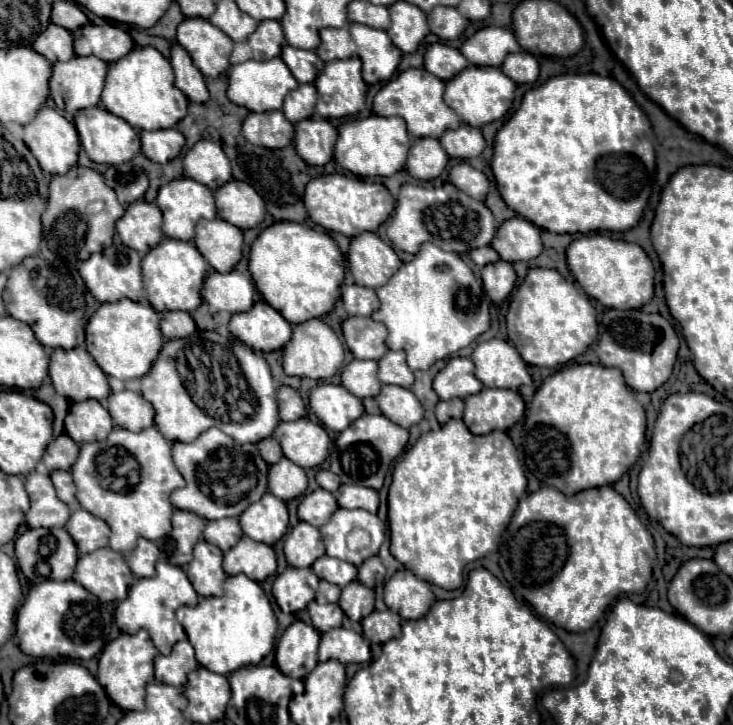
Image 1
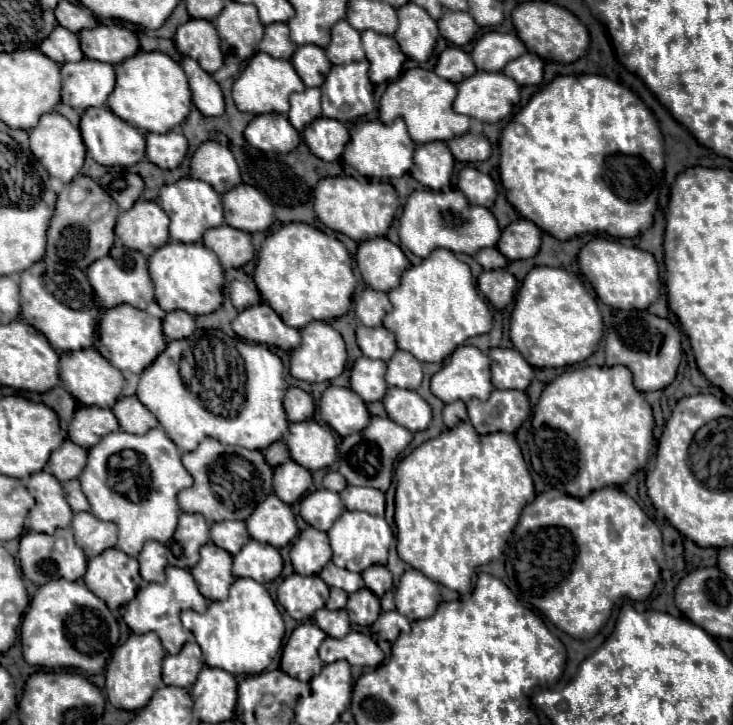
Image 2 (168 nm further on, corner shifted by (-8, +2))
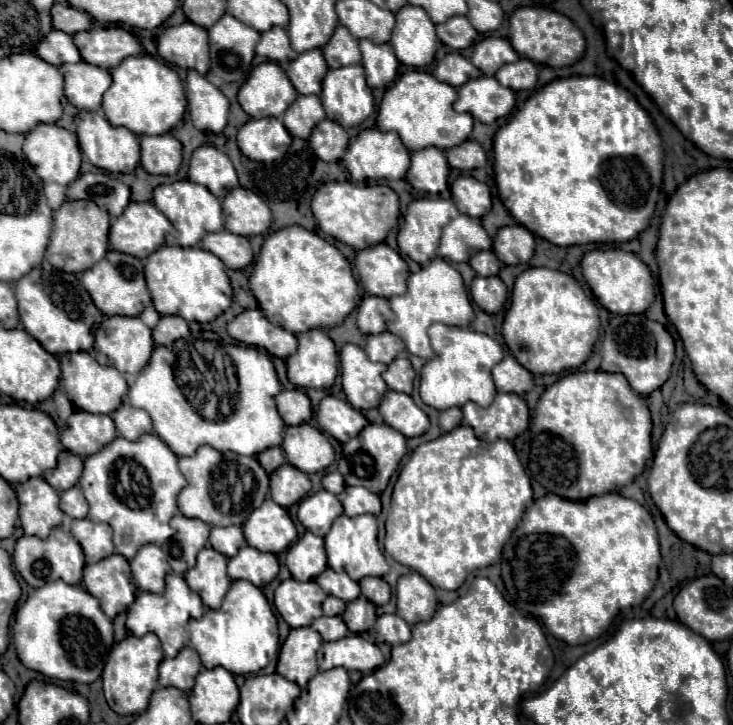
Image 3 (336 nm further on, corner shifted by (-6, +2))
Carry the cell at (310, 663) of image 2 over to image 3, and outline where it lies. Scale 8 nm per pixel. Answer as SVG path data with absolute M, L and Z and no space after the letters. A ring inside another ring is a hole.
M310 626L290 630L286 642L280 648L280 660L276 672L290 682L296 682L300 688L306 688L308 680L318 674L316 652L322 644L322 638Z

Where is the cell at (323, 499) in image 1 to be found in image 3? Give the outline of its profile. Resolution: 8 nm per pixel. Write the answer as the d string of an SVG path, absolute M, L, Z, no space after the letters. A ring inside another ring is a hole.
M318 490L306 496L298 508L298 522L316 536L326 536L334 518L342 514L338 498L326 490Z

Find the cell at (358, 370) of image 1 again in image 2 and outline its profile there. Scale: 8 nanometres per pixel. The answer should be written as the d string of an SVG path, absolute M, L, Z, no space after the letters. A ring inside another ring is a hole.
M366 356L358 358L352 366L350 374L350 388L362 396L366 402L382 400L386 394L386 362L382 360L370 360Z

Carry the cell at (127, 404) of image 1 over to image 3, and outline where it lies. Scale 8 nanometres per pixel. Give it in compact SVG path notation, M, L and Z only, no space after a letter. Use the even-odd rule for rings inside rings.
M122 404L116 412L112 412L112 420L120 432L122 438L136 442L142 434L152 432L152 420L148 412L138 410L130 404Z

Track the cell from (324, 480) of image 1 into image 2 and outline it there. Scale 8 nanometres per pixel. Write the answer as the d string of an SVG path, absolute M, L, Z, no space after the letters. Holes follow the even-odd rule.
M328 472L324 476L324 486L332 492L342 492L342 488L346 488L346 480L340 472Z

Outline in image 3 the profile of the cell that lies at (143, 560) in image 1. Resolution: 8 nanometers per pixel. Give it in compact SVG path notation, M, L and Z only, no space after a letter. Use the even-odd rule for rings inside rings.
M146 544L138 550L138 554L130 560L132 578L144 592L164 594L164 578L172 572L166 556L158 544Z

